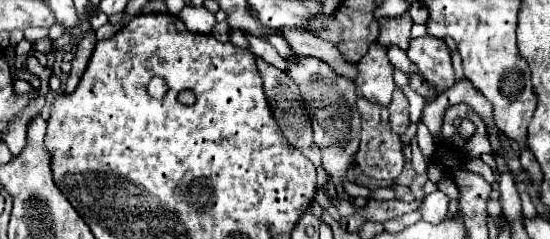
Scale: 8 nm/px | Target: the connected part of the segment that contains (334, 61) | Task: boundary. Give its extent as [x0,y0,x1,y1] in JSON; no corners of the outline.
[281,29,357,81]

